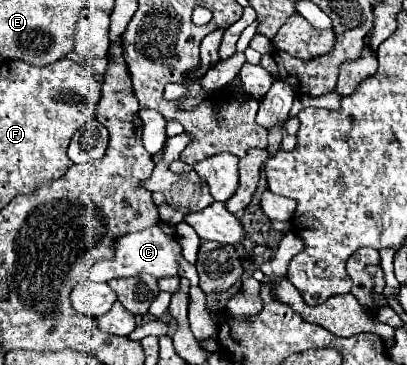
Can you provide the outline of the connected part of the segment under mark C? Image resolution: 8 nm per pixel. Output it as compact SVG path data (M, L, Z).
M150 227L138 233L128 233L124 237L118 237L118 241L114 243L114 251L116 257L112 261L98 261L92 271L90 271L90 279L96 283L108 283L112 279L120 279L120 277L134 277L140 273L148 273L154 275L156 279L164 277L164 275L178 275L178 263L176 257L180 255L180 245L176 241L176 237L168 237L160 231L160 227Z

